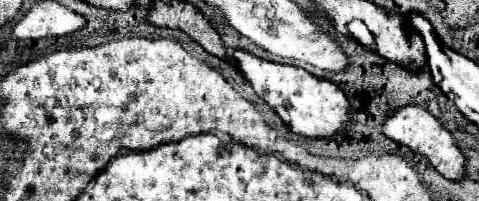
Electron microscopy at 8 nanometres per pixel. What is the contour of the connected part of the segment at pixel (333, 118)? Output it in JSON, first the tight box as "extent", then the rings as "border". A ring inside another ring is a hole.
{"extent":[234,49,348,137],"border":[[[234,49],[234,59],[238,61],[240,73],[250,81],[254,91],[276,111],[284,111],[282,121],[300,135],[306,137],[330,137],[340,131],[348,121],[348,99],[342,89],[322,77],[310,75],[302,67],[272,63],[268,59],[260,59],[246,49]]]}

